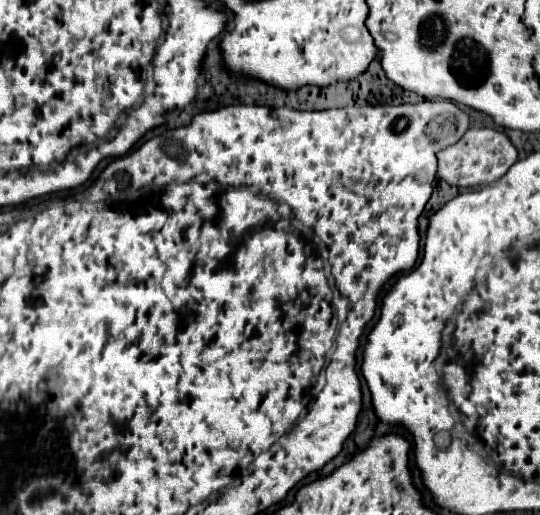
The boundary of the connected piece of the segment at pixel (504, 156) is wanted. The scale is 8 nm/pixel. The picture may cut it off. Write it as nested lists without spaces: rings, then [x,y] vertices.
[[[475,126],[470,127],[467,134],[457,144],[439,152],[437,158],[439,158],[437,176],[441,180],[445,180],[451,186],[469,188],[469,186],[491,184],[493,180],[501,178],[509,170],[509,166],[513,166],[517,162],[517,150],[501,130]]]

